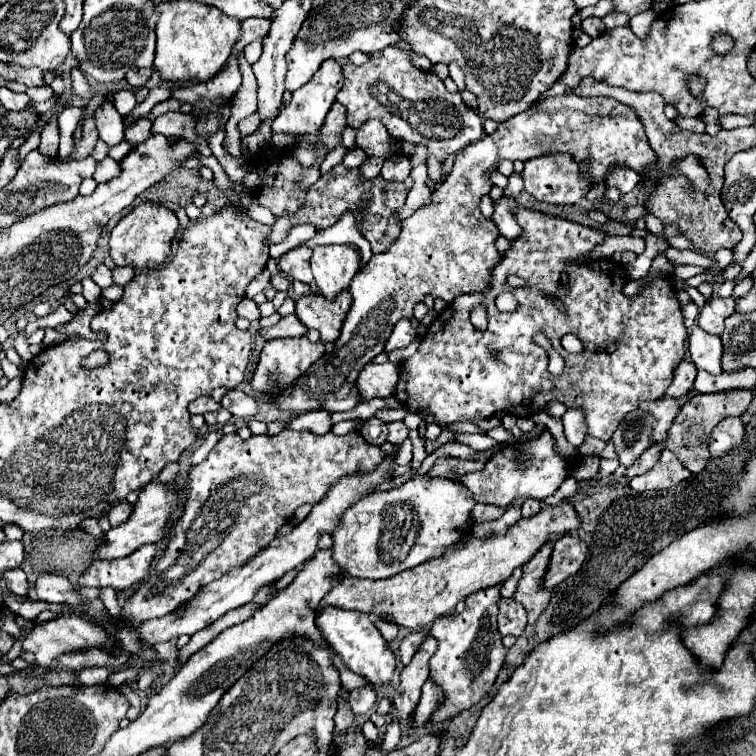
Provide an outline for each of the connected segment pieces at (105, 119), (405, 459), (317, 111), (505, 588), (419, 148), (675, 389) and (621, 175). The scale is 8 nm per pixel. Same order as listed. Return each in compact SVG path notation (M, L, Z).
M104 97L104 101L98 105L98 109L94 111L94 121L100 139L108 145L116 145L124 139L124 119L116 111L114 101L110 97Z
M407 438L400 449L394 455L395 463L398 465L409 465L412 460L412 443L409 438Z
M324 61L324 63L320 65L318 73L314 73L314 77L312 77L302 89L296 89L296 91L292 93L290 105L286 105L286 107L280 111L280 115L272 121L272 133L314 135L314 133L322 127L322 123L324 123L324 119L326 119L326 115L328 115L328 111L330 111L330 107L332 107L332 103L334 103L334 99L336 99L336 93L338 93L338 89L342 87L342 81L344 81L344 77L342 77L342 67L340 67L336 61Z
M514 569L512 577L508 577L506 583L502 583L500 595L502 595L502 597L514 597L514 593L516 593L516 585L518 585L520 577L522 577L522 569Z
M414 145L414 155L410 155L410 163L414 165L426 165L428 161L428 149L424 145Z
M682 361L682 365L678 365L676 375L674 375L674 381L666 389L666 395L664 397L668 397L668 399L680 399L680 397L688 395L688 391L692 389L694 377L696 377L696 367L690 365L688 361Z
M616 169L610 177L606 177L606 181L610 181L612 185L616 185L620 193L626 195L626 193L630 193L638 185L640 175L634 173L634 171L630 171L630 169Z

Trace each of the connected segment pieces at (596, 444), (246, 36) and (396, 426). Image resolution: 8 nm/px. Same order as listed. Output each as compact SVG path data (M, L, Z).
M587 435L584 439L584 442L580 447L578 447L578 451L580 451L580 455L597 455L599 456L602 450L605 448L606 442Z
M252 17L252 19L244 19L240 25L242 25L242 33L240 33L240 39L234 47L236 53L240 53L248 43L252 41L264 41L266 35L270 33L270 19L258 19L258 17Z
M402 421L388 423L388 429L390 429L390 433L388 433L388 441L390 441L390 443L400 445L400 443L406 439L406 425L404 425Z

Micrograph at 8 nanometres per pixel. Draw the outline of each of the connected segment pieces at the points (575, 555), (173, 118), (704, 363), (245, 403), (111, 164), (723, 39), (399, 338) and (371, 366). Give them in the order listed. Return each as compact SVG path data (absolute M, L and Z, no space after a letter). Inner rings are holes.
M568 533L566 537L560 537L554 543L554 553L550 559L550 569L546 573L544 587L552 589L570 575L576 575L582 569L586 555L588 555L588 545L576 533L572 535Z
M166 113L162 117L158 117L152 125L152 133L162 133L166 137L170 135L184 135L186 125L190 125L190 115L186 113Z
M698 325L690 333L690 355L698 369L704 369L708 373L722 373L722 339L720 335L706 333L704 329L698 329Z
M232 389L232 391L228 391L228 393L222 397L220 405L222 405L224 409L230 409L230 413L232 413L234 417L242 417L242 419L252 419L252 417L256 415L256 411L258 411L258 405L256 405L254 397L246 395L242 389Z
M106 157L104 161L100 161L96 165L96 173L92 175L92 179L96 183L104 183L104 181L110 181L110 179L118 177L118 173L120 173L120 165L112 157Z
M720 33L710 46L712 47L712 51L714 51L714 53L724 55L733 47L733 41L731 37L728 37L728 35Z
M402 319L398 321L398 325L394 327L390 339L386 341L386 351L394 351L394 349L402 349L406 345L410 345L410 341L416 337L416 331L410 325L410 319Z
M368 363L358 379L358 393L360 393L360 401L370 401L370 399L384 399L394 395L394 385L398 381L398 365L396 363Z

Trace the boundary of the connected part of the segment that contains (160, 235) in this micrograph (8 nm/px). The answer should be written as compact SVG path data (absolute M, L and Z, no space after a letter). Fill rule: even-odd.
M144 201L136 205L110 233L110 257L116 265L154 269L170 255L170 243L178 231L180 223L172 209L160 203Z

